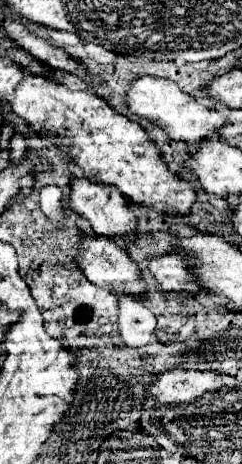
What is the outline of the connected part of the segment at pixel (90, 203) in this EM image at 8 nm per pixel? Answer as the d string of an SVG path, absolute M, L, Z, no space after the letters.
M70 177L70 209L76 211L80 217L90 221L94 233L98 235L126 235L132 237L136 231L136 215L130 211L128 201L120 195L116 187L94 183L86 177Z

